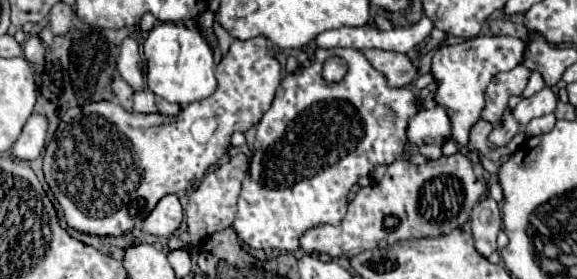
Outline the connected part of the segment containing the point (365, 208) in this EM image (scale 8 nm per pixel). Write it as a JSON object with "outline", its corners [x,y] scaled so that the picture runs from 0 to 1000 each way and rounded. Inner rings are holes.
{"outline":[[[799,541],[778,563],[768,556],[737,591],[716,591],[709,570],[692,570],[671,599],[671,620],[657,656],[629,670],[619,692],[605,728],[591,806],[560,806],[532,828],[522,849],[522,885],[536,914],[567,907],[574,928],[608,928],[626,900],[636,900],[636,885],[681,878],[688,864],[730,849],[764,849],[813,785],[816,749],[837,685],[841,670],[823,634],[816,577]],[[667,778],[685,778],[692,799],[685,814],[667,814]]]}

